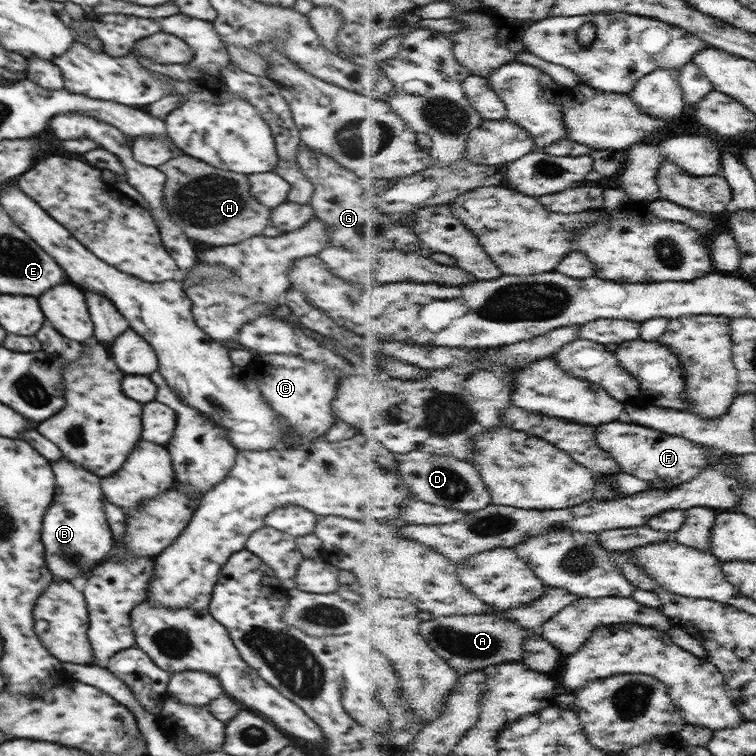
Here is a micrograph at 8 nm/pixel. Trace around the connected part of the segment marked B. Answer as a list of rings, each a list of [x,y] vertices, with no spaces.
[[[66,458],[51,463],[56,490],[52,506],[43,516],[42,542],[44,558],[54,577],[70,581],[88,577],[108,556],[114,544],[113,532],[105,513],[105,498],[100,488],[101,478]]]

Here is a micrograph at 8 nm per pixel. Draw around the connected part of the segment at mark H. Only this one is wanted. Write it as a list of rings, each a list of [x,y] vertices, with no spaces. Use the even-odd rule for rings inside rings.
[[[178,155],[169,162],[162,164],[159,170],[166,175],[164,185],[163,208],[169,214],[169,219],[174,225],[180,226],[186,237],[191,241],[215,246],[239,243],[247,238],[258,236],[262,231],[271,226],[271,210],[262,202],[254,199],[250,193],[250,181],[244,174],[219,170],[188,155]]]

